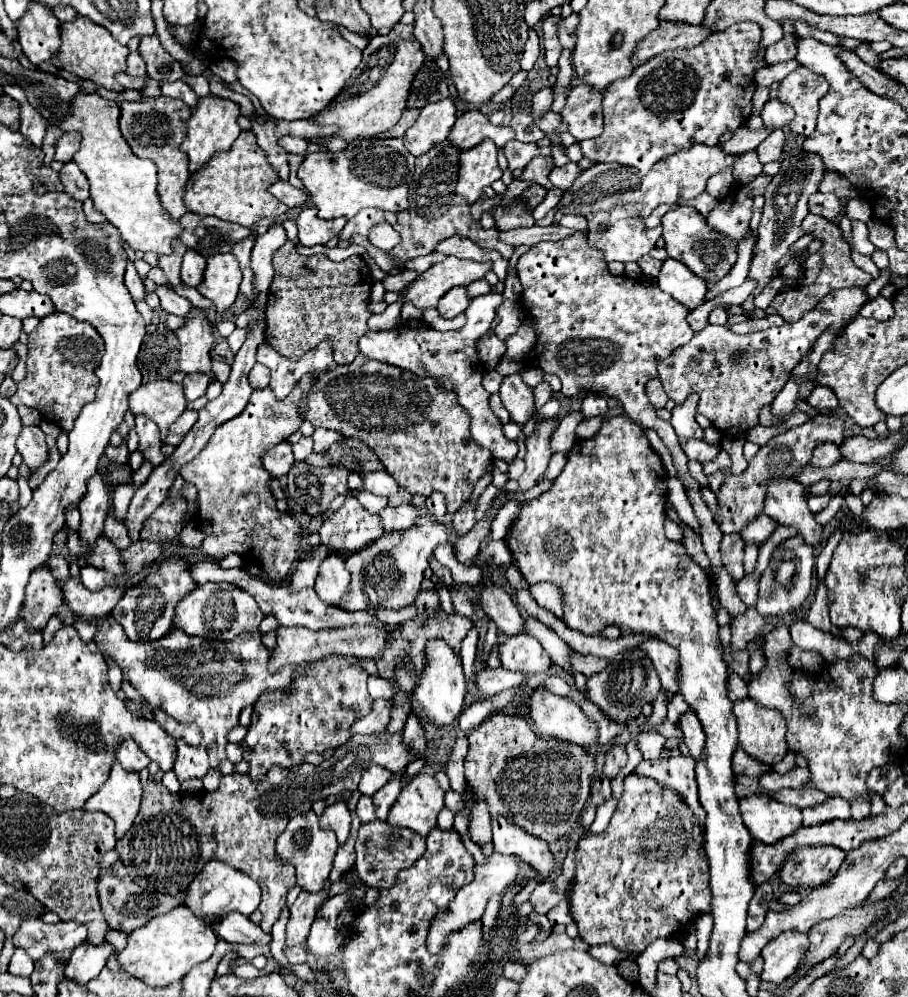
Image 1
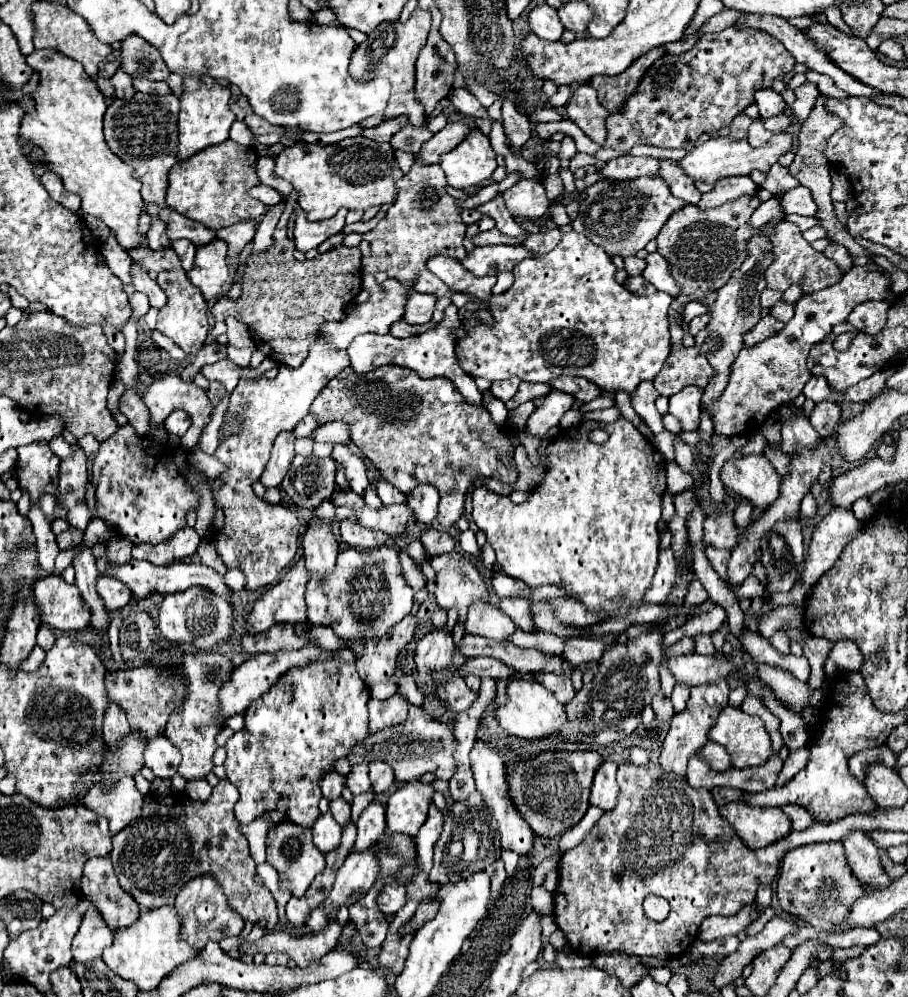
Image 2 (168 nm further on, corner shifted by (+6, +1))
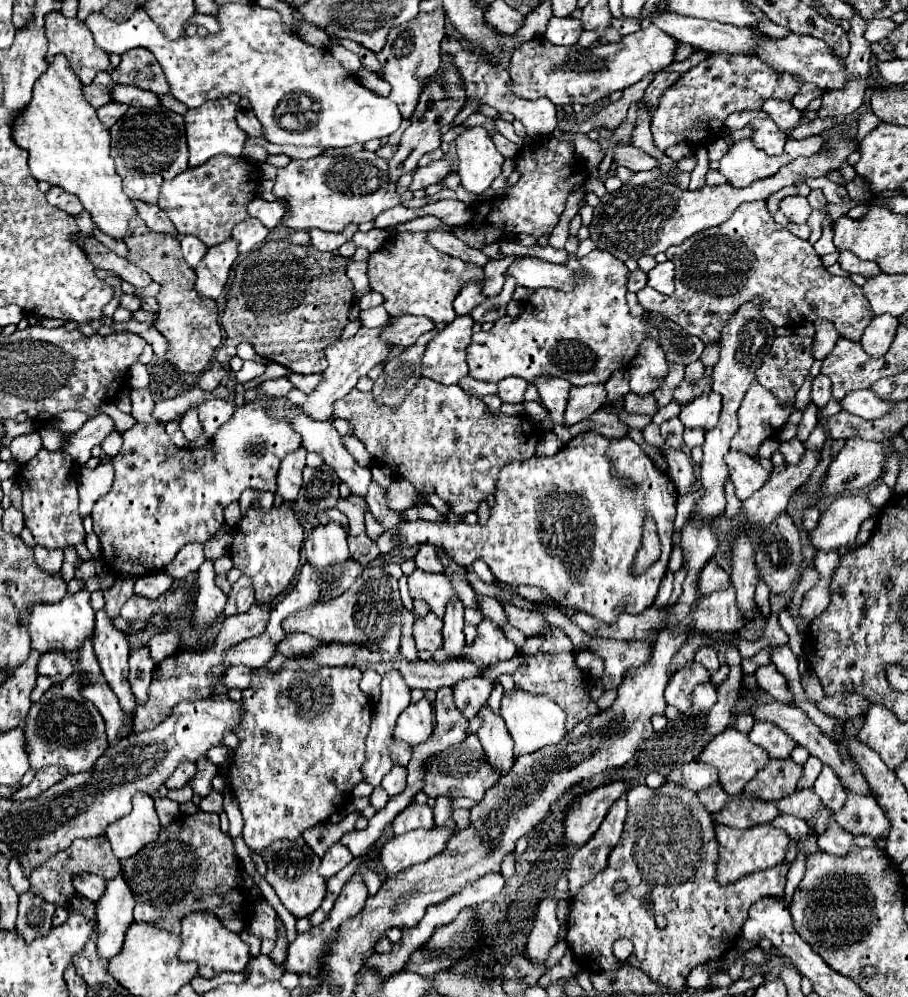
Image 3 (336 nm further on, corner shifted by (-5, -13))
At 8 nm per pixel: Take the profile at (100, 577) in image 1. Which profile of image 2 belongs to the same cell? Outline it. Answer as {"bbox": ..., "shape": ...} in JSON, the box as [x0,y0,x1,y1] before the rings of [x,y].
{"bbox":[98,576,130,612],"shape":[[[110,576],[98,578],[98,594],[104,600],[106,610],[110,610],[110,612],[120,610],[122,606],[126,606],[130,602],[130,588]]]}

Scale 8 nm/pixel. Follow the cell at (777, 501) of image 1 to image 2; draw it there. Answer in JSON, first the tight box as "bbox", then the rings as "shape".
{"bbox":[720,454,780,506],"shape":[[[746,454],[728,460],[720,470],[720,480],[754,506],[768,506],[780,494],[780,476],[764,454]]]}

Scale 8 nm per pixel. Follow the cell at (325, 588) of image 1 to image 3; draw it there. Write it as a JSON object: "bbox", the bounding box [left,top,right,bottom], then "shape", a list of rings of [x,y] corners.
{"bbox":[305,522,349,572],"shape":[[[337,522],[317,526],[313,534],[305,540],[305,554],[307,562],[317,572],[323,572],[331,566],[341,568],[349,560],[347,532]]]}

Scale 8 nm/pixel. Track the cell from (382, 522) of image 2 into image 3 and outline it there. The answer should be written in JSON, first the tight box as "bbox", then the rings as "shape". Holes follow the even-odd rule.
{"bbox":[393,432,677,624],"shape":[[[583,432],[581,436],[575,436],[567,446],[563,446],[555,456],[549,456],[549,458],[539,458],[539,456],[533,456],[529,460],[523,460],[523,462],[517,462],[517,464],[507,464],[503,470],[501,470],[501,480],[497,480],[497,492],[495,492],[495,506],[491,508],[491,516],[487,520],[487,524],[467,524],[467,522],[459,522],[459,524],[451,524],[447,518],[443,522],[427,522],[427,520],[415,520],[415,522],[401,522],[397,524],[397,536],[393,540],[393,546],[395,548],[411,548],[411,546],[421,546],[421,544],[433,544],[441,550],[445,550],[459,566],[469,566],[473,564],[475,558],[483,558],[489,568],[493,570],[495,578],[501,580],[501,582],[507,582],[507,584],[527,584],[527,586],[535,586],[535,588],[541,588],[547,596],[551,596],[555,602],[559,602],[561,606],[571,606],[571,608],[577,608],[577,610],[583,610],[587,612],[589,616],[597,618],[597,620],[603,620],[607,624],[611,624],[613,620],[617,620],[619,614],[623,612],[629,612],[629,614],[641,614],[645,608],[649,608],[657,596],[657,590],[659,590],[659,582],[663,580],[665,572],[667,572],[667,562],[669,562],[669,554],[671,554],[671,528],[673,528],[673,520],[675,520],[675,500],[677,500],[677,490],[675,490],[675,484],[673,480],[669,478],[667,472],[661,472],[653,460],[643,452],[643,448],[631,440],[629,436],[625,438],[605,438],[601,436],[599,432]],[[609,460],[615,462],[615,474],[611,472],[611,466],[609,466]],[[647,516],[653,516],[655,524],[657,524],[657,534],[661,536],[661,556],[659,560],[655,560],[643,574],[635,574],[633,572],[633,562],[637,558],[637,552],[641,548],[641,540],[643,540],[643,522]]]}

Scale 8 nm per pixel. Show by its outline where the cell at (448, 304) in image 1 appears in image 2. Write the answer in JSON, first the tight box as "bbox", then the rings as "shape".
{"bbox":[402,292,436,324],"shape":[[[414,292],[414,294],[410,294],[410,298],[406,302],[402,320],[408,324],[426,324],[432,318],[434,304],[436,304],[436,296]]]}

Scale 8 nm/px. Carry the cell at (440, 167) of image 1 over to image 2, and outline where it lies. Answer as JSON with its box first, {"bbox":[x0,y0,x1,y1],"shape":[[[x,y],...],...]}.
{"bbox":[362,162,466,290],"shape":[[[414,162],[412,170],[398,180],[396,202],[388,208],[378,226],[364,234],[364,240],[370,244],[370,254],[362,256],[362,270],[366,274],[386,272],[388,278],[394,278],[412,290],[416,276],[426,270],[426,262],[434,254],[450,258],[464,257],[460,255],[464,232],[466,224],[460,218],[456,200],[446,192],[446,176],[442,168],[438,164],[422,166],[420,162]]]}

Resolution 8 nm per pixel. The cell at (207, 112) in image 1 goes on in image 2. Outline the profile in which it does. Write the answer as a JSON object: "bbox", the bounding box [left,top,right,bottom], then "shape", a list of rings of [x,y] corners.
{"bbox":[178,76,236,160],"shape":[[[192,76],[184,82],[184,92],[180,96],[180,116],[178,116],[178,132],[180,132],[178,160],[188,160],[206,146],[214,146],[228,140],[228,130],[236,120],[236,116],[230,112],[228,100],[230,100],[230,90],[220,86],[216,80],[208,76]]]}

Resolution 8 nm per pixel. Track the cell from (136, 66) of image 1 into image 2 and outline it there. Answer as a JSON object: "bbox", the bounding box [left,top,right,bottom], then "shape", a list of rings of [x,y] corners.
{"bbox":[110,70,136,98],"shape":[[[118,70],[110,82],[114,86],[114,98],[130,98],[132,94],[136,94],[136,90],[132,88],[132,76],[122,70]]]}

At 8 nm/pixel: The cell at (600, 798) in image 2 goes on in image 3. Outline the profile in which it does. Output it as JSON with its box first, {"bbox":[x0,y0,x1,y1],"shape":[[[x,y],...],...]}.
{"bbox":[567,796,627,896],"shape":[[[621,796],[609,808],[609,814],[605,816],[601,828],[593,834],[589,844],[583,844],[573,854],[571,868],[567,872],[571,896],[577,894],[577,888],[585,880],[593,878],[599,872],[599,868],[605,866],[605,860],[607,860],[609,852],[615,848],[615,844],[619,842],[619,838],[623,834],[625,818],[627,818],[627,800],[625,800],[625,796]]]}

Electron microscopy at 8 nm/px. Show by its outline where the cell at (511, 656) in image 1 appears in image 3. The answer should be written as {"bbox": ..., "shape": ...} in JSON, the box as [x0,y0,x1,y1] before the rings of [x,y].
{"bbox":[453,676,495,720],"shape":[[[483,676],[481,678],[461,680],[461,684],[455,684],[453,686],[455,704],[471,720],[477,714],[477,710],[487,702],[487,698],[489,698],[489,694],[491,694],[493,688],[495,688],[495,682],[493,680],[487,680]]]}

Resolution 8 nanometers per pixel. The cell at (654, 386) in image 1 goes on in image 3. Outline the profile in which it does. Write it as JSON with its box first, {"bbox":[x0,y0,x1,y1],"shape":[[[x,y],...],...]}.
{"bbox":[623,392,659,416],"shape":[[[629,392],[629,396],[625,396],[623,406],[625,406],[627,412],[633,412],[633,414],[647,414],[647,416],[655,416],[655,412],[657,412],[657,408],[659,408],[653,394],[637,396],[637,394],[633,394],[633,392]]]}

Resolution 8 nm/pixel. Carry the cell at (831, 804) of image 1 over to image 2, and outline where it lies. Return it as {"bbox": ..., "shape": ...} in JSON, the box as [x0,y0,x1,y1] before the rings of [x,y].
{"bbox":[782,804,812,830],"shape":[[[786,804],[786,806],[782,806],[782,810],[786,812],[786,816],[790,816],[792,830],[806,830],[808,826],[812,826],[812,816],[802,806]]]}

